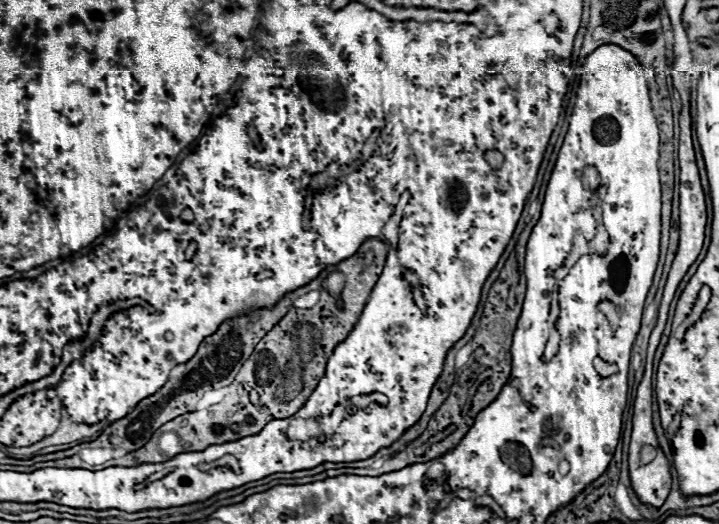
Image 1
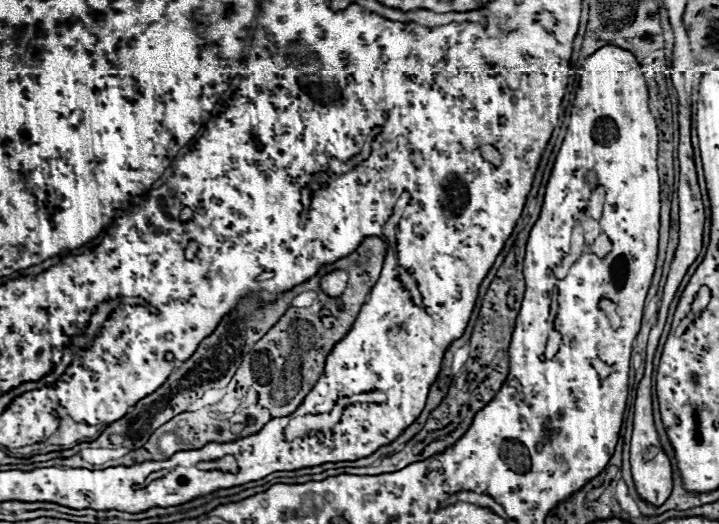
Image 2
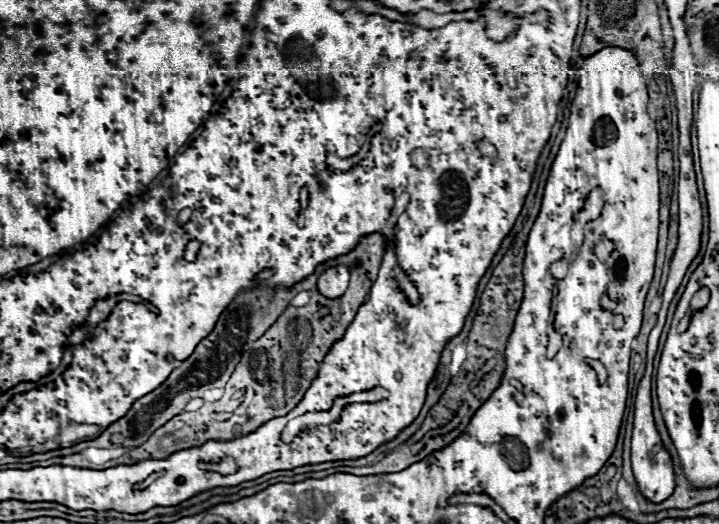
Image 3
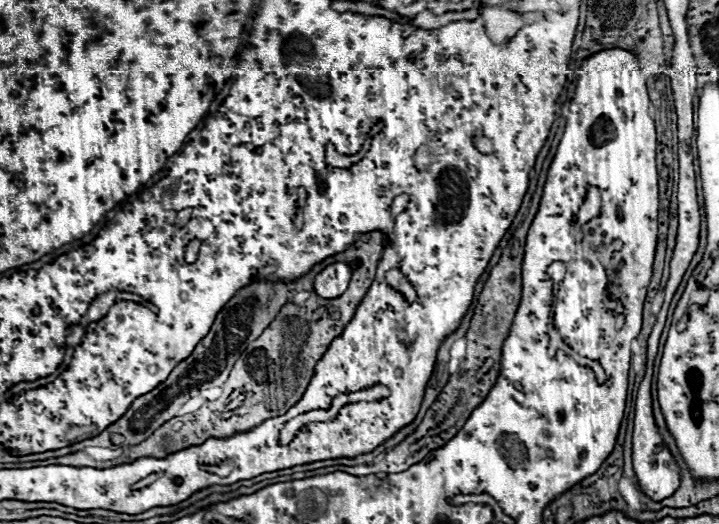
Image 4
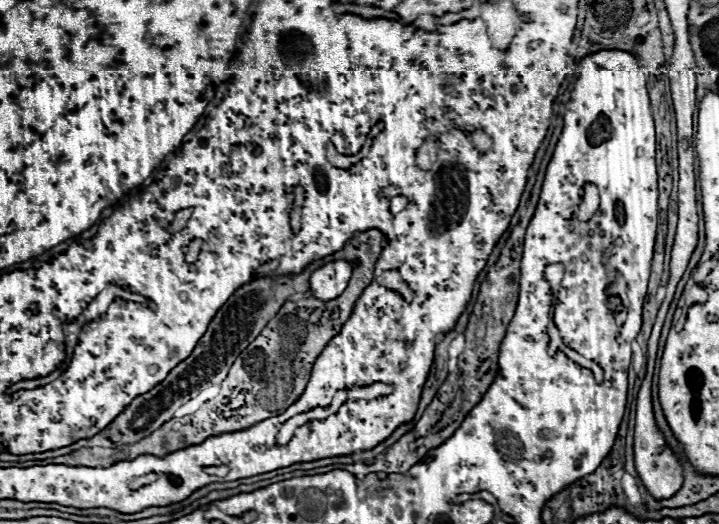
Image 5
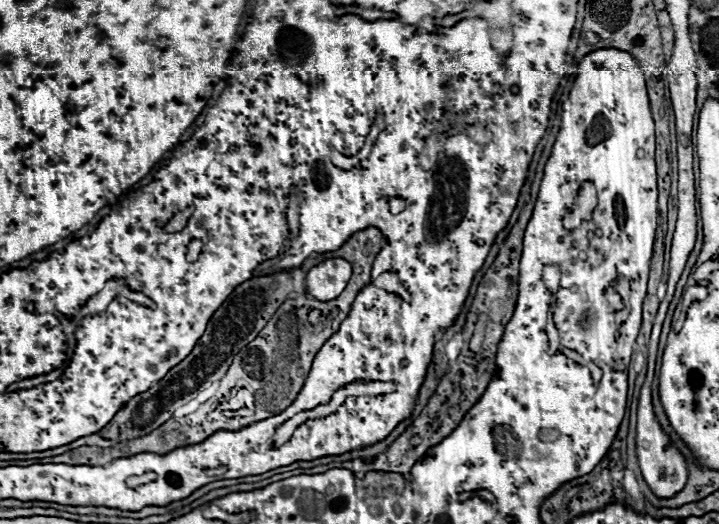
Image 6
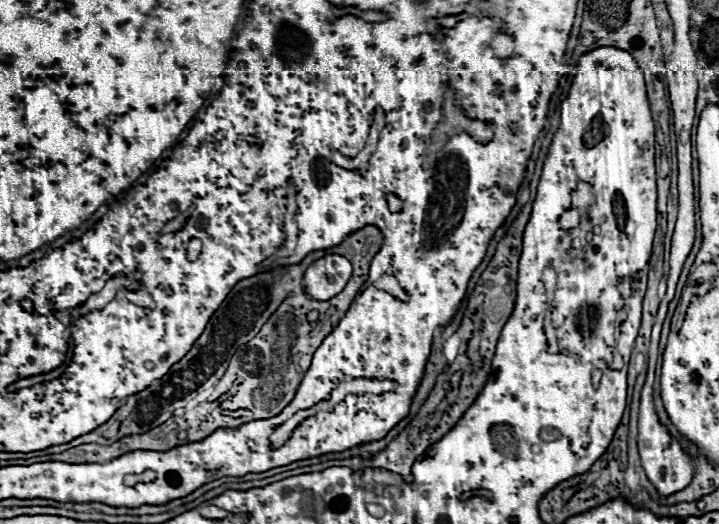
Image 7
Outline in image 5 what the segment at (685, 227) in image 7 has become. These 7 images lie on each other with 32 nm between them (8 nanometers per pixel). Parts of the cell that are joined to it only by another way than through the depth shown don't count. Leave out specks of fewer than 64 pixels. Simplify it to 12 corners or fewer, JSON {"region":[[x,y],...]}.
{"region":[[678,146],[678,230],[666,298],[650,334],[656,354],[674,290],[698,244],[692,147]]}

